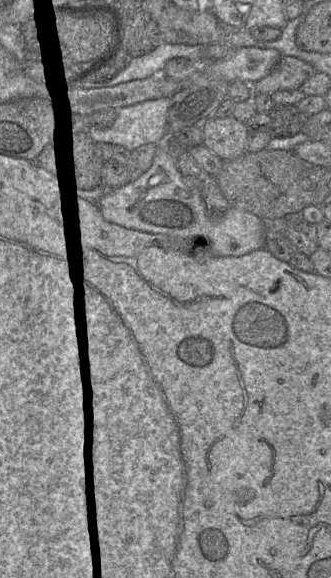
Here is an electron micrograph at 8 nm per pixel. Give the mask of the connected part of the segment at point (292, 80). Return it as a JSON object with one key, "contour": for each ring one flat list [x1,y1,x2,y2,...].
{"contour":[[282,56,279,63,253,86,254,94,272,95,277,91,295,90,315,73,314,68,293,56]]}

